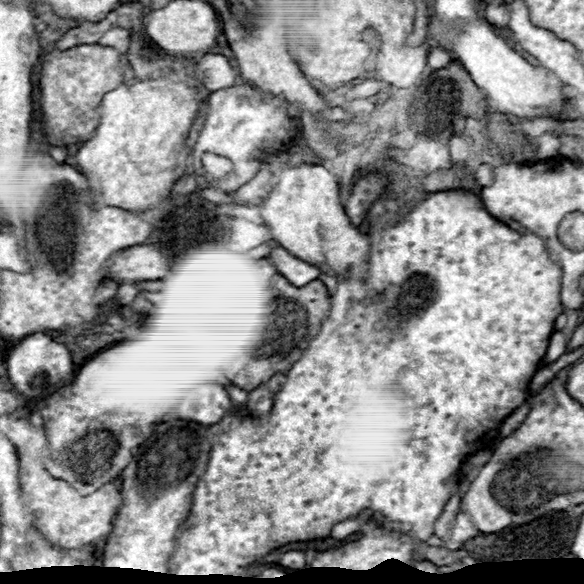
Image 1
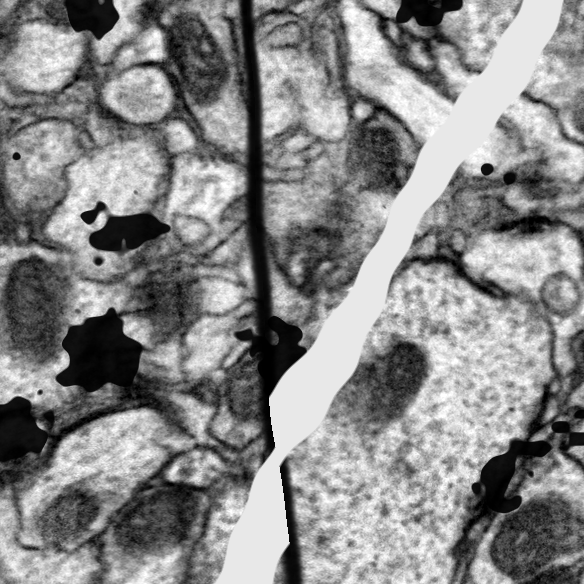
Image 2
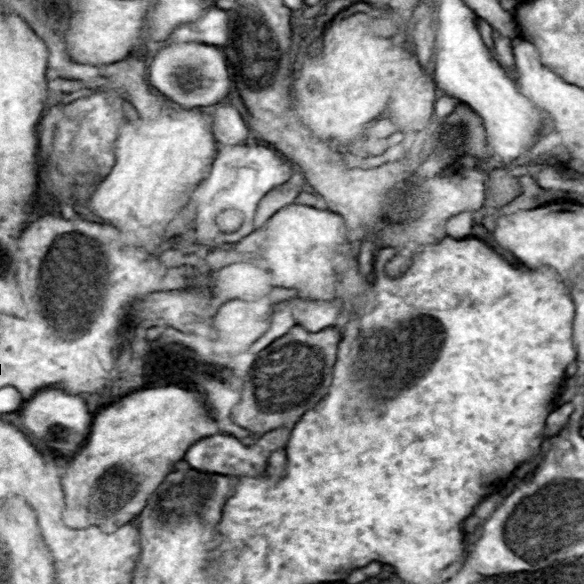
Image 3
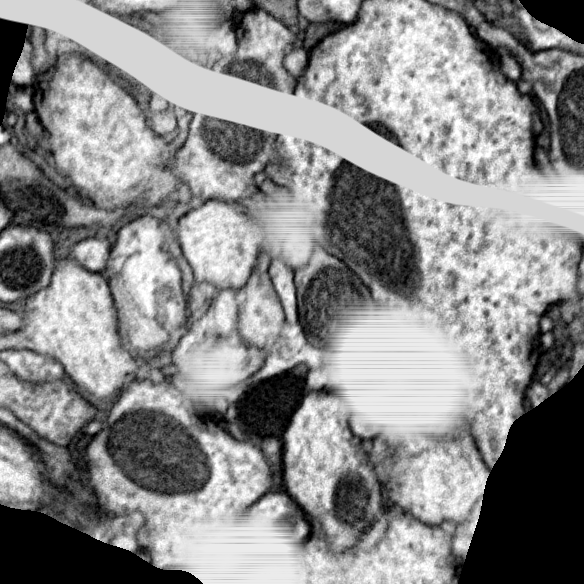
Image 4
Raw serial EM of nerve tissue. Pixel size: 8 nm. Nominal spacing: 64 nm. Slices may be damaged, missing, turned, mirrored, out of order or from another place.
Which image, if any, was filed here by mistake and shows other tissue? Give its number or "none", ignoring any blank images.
none

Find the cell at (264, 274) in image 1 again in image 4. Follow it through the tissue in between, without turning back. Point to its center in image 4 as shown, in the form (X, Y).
(280, 271)

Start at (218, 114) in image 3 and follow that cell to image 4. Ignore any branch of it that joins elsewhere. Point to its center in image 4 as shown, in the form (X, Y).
(94, 252)

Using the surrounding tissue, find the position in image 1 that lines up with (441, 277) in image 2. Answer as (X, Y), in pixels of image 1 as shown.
(462, 210)

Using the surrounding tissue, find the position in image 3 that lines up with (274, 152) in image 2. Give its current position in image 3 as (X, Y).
(357, 140)

